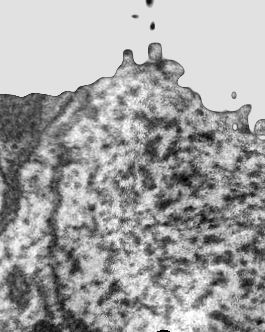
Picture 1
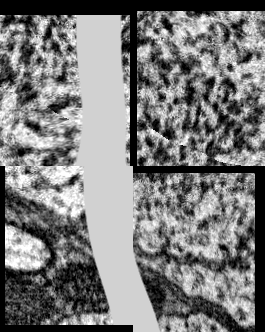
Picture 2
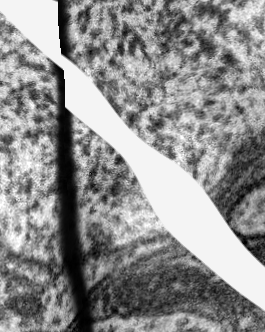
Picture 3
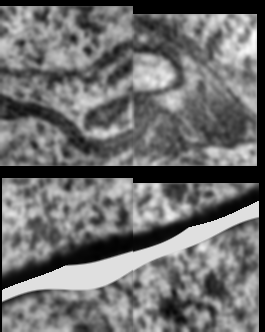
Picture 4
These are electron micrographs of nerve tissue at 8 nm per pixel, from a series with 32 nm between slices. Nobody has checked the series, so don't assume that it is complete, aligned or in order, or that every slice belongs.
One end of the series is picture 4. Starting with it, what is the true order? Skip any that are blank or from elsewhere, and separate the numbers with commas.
4, 2, 1, 3

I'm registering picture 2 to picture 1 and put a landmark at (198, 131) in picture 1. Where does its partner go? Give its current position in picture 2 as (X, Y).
(141, 135)

